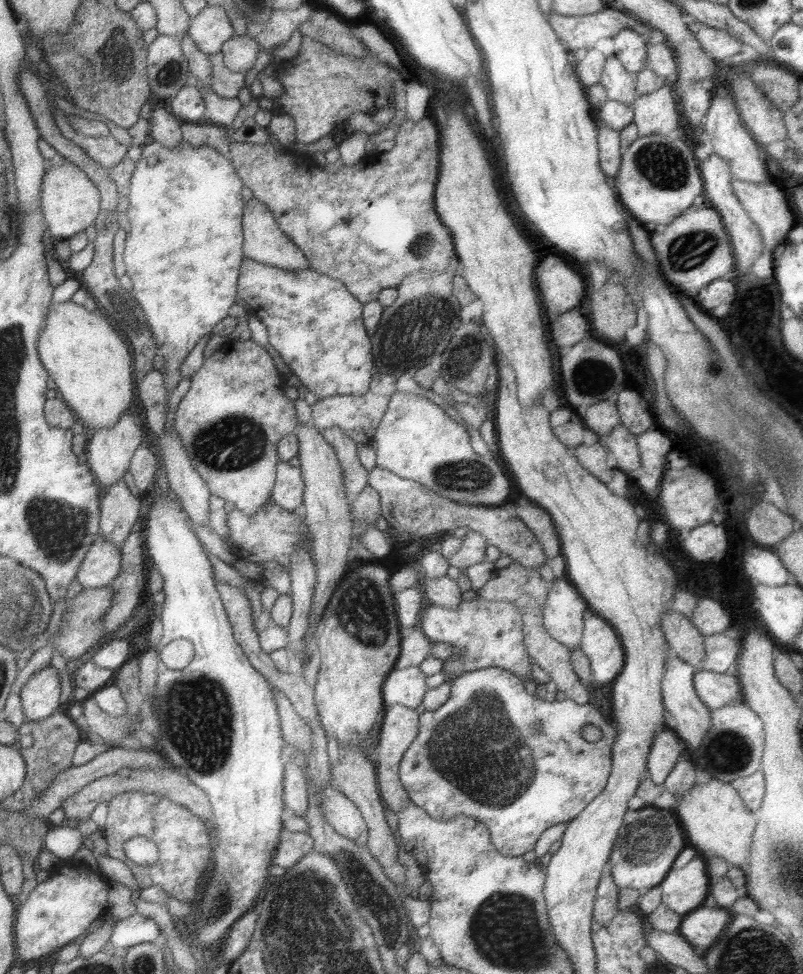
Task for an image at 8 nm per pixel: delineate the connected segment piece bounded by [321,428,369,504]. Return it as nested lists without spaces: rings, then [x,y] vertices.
[[[325,428],[321,432],[321,438],[327,444],[331,444],[333,450],[337,452],[337,458],[345,476],[345,496],[353,504],[353,500],[357,498],[357,494],[361,494],[361,490],[367,486],[367,480],[369,480],[369,472],[359,462],[357,444],[353,444],[349,436],[345,436],[339,428]]]

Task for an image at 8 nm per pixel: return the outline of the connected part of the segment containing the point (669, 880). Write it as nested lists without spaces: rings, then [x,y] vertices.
[[[697,854],[681,870],[671,868],[667,878],[659,884],[661,902],[671,912],[675,912],[677,916],[683,918],[689,912],[693,912],[705,904],[707,886],[711,886],[711,882],[709,882],[705,858]]]

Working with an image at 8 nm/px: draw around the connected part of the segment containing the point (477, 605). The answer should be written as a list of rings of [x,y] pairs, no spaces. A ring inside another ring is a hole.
[[[477,598],[473,602],[461,602],[455,608],[429,604],[423,610],[419,630],[431,640],[431,644],[445,644],[453,650],[451,656],[443,660],[441,668],[441,674],[447,676],[449,684],[459,678],[459,674],[481,668],[503,668],[521,678],[523,684],[533,682],[533,662],[523,646],[523,618],[511,602],[487,602]]]

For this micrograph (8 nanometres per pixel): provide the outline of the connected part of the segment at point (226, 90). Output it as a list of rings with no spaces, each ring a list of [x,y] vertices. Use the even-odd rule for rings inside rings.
[[[211,54],[209,56],[211,60],[211,90],[221,96],[221,98],[237,98],[237,92],[239,88],[245,86],[243,78],[245,74],[241,72],[231,72],[225,62],[223,62],[223,54]]]

